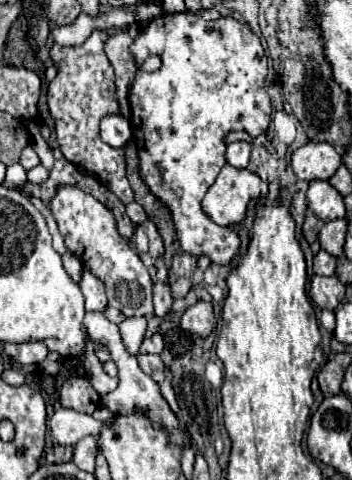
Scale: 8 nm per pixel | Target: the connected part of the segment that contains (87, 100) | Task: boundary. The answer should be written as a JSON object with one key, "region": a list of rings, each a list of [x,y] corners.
{"region":[[[95,29],[91,37],[77,47],[51,47],[51,59],[57,65],[57,75],[49,85],[47,103],[55,119],[55,133],[65,157],[93,175],[97,175],[107,189],[111,189],[121,201],[133,201],[133,189],[125,177],[125,149],[109,147],[99,137],[99,123],[107,115],[119,113],[115,95],[115,73],[103,51],[107,31]]]}

